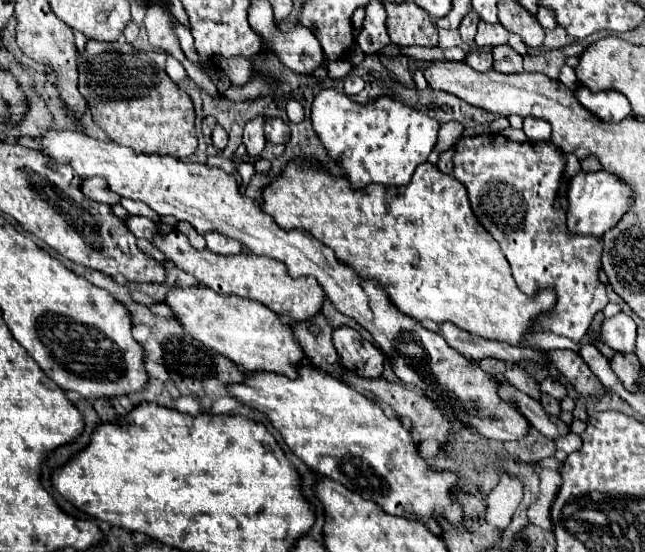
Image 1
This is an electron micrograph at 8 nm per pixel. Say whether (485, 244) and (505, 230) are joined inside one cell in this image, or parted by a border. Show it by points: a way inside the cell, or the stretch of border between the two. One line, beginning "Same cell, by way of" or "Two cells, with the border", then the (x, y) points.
Two cells, with the border (467, 191), (473, 213), (481, 222), (481, 225), (499, 242), (511, 266), (512, 274), (515, 275), (517, 285), (520, 287)

